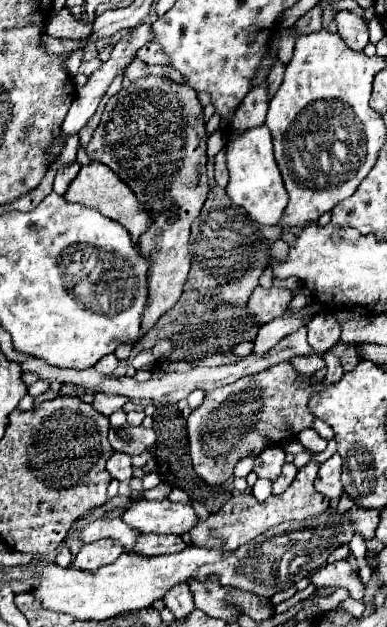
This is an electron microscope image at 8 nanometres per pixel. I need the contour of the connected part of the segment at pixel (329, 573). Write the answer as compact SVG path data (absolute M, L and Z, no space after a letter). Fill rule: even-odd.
M348 560L324 564L320 570L314 570L310 576L310 582L316 588L346 588L352 598L360 600L364 596L364 584L358 578L358 574L352 570Z

